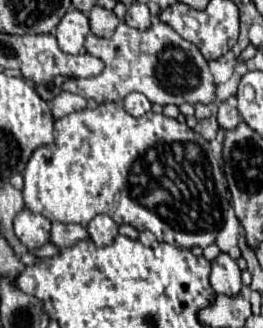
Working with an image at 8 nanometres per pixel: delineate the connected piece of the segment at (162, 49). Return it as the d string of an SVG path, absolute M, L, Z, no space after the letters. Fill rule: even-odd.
M158 17L152 19L152 25L146 31L138 31L120 23L112 37L102 39L96 35L86 35L84 49L104 61L104 71L88 79L66 79L62 91L94 99L96 103L122 103L124 97L132 91L144 93L150 103L158 105L182 105L182 103L212 103L216 99L214 77L208 69L206 59L200 49L182 39L170 25L162 23Z

